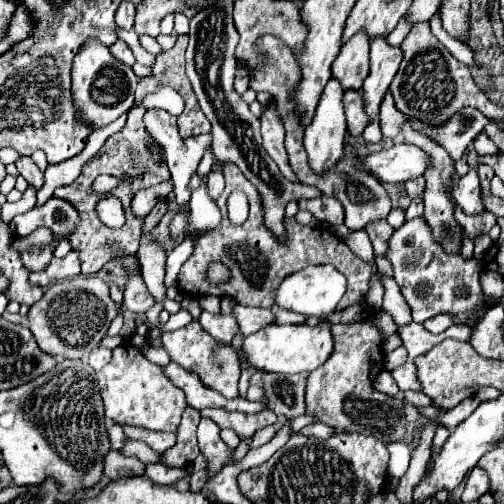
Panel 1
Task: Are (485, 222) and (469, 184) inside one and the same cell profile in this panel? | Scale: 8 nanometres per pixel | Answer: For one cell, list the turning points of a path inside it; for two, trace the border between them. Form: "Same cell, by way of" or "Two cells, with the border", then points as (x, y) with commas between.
Two cells, with the border (456, 205), (460, 206), (462, 208), (462, 211), (467, 216), (478, 216), (487, 212)

